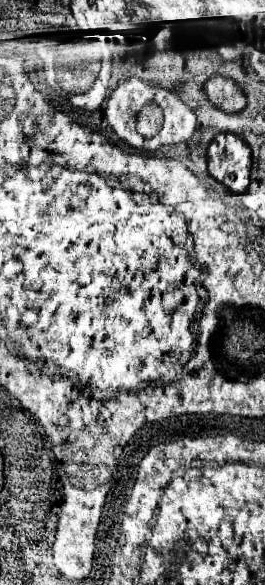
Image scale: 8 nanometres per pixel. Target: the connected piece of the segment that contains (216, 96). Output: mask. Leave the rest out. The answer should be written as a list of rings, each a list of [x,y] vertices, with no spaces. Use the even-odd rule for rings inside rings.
[[[212,76],[206,86],[204,92],[208,96],[208,100],[220,108],[226,114],[236,114],[246,106],[246,96],[244,92],[238,88],[238,84],[230,78],[224,76]]]

